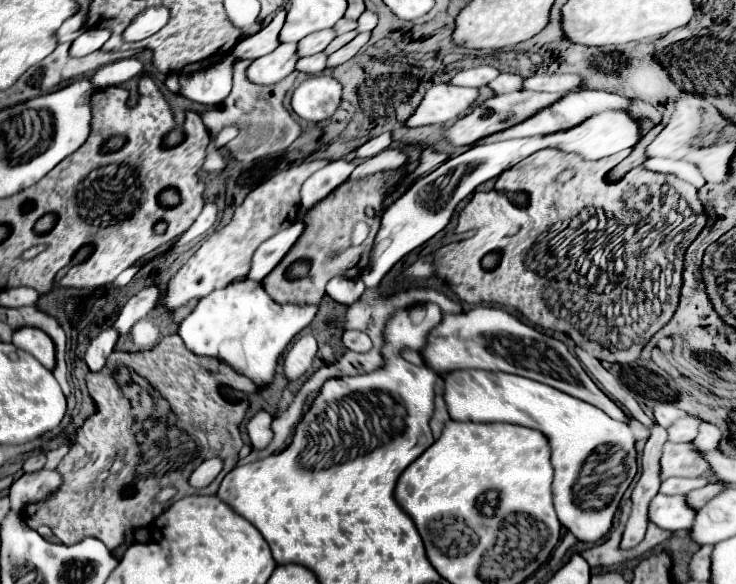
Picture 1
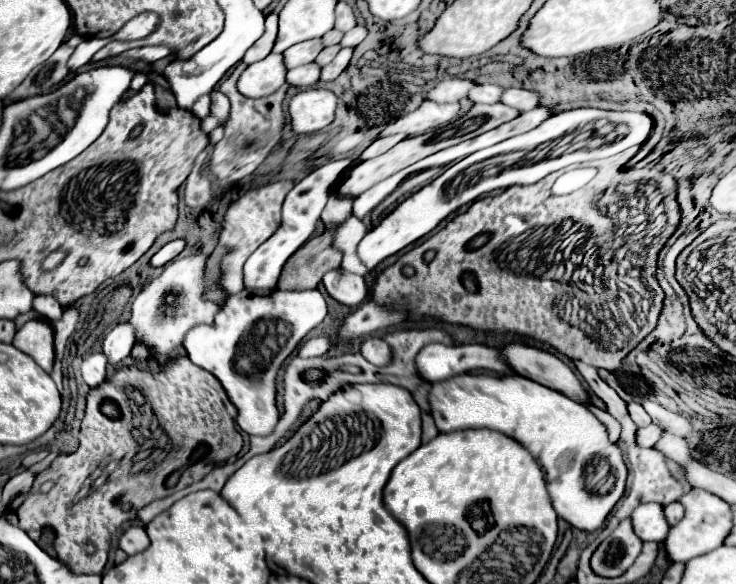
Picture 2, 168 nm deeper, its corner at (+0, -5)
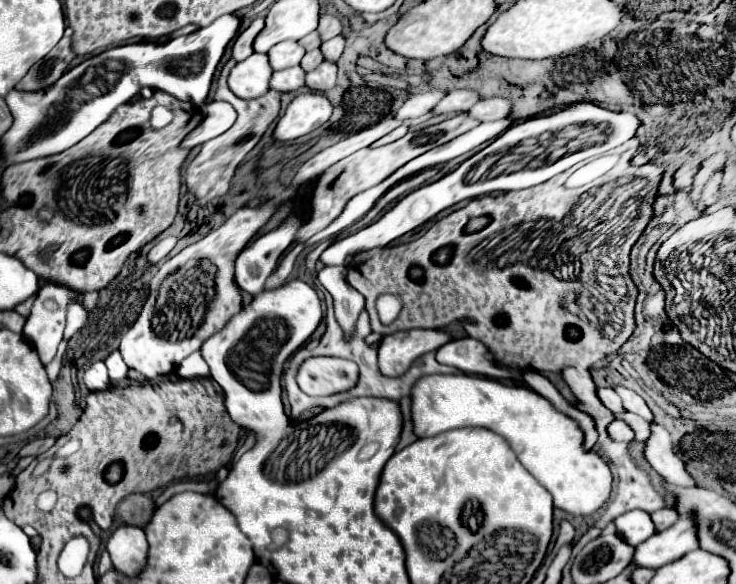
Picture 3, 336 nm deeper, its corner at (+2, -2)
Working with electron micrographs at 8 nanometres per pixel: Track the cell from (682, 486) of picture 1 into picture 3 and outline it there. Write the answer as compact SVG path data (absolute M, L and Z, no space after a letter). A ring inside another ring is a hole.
M686 513L682 515L672 527L652 535L648 541L636 545L632 561L638 567L662 567L666 563L672 563L684 553L694 551L700 547L698 541L698 523L696 523L696 513Z

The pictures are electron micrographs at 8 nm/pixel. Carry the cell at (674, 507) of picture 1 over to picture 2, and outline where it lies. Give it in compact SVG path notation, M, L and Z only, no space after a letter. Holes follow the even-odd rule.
M642 504L632 512L630 518L632 518L632 530L642 542L646 540L662 542L668 536L670 526L662 516L660 504Z

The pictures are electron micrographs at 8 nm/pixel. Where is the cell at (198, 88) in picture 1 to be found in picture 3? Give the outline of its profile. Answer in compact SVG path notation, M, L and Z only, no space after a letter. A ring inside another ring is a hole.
M210 101L210 103L206 103L202 107L202 115L204 117L202 117L200 125L186 135L186 139L182 141L182 147L192 149L196 145L202 145L202 143L222 135L224 131L228 131L236 121L236 111L226 101Z

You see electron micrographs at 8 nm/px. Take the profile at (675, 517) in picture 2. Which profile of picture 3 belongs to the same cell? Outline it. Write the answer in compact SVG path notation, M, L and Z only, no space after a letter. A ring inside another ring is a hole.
M664 507L664 509L656 511L656 513L652 513L652 521L654 521L658 531L668 529L676 519L678 519L678 513L676 513L674 507Z

